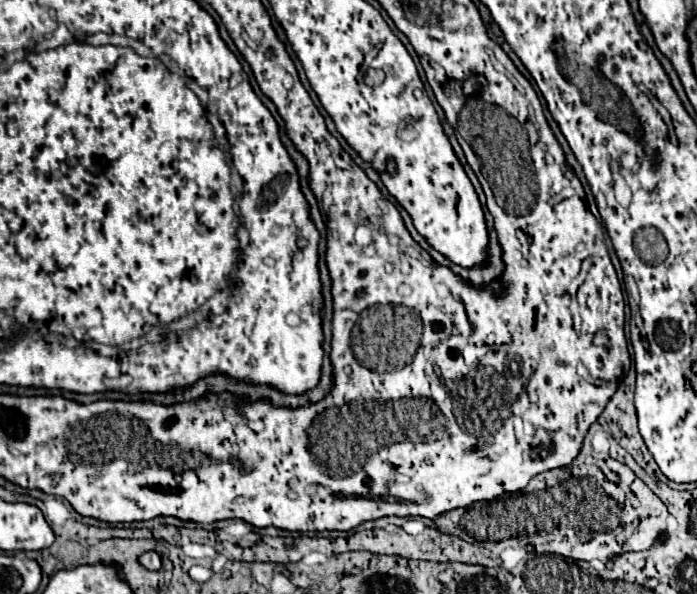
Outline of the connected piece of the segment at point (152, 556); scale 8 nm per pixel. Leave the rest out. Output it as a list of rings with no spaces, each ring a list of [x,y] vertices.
[[[144,552],[138,558],[138,562],[150,571],[158,571],[160,570],[160,566],[162,566],[162,560],[160,560],[160,554],[158,552]]]

